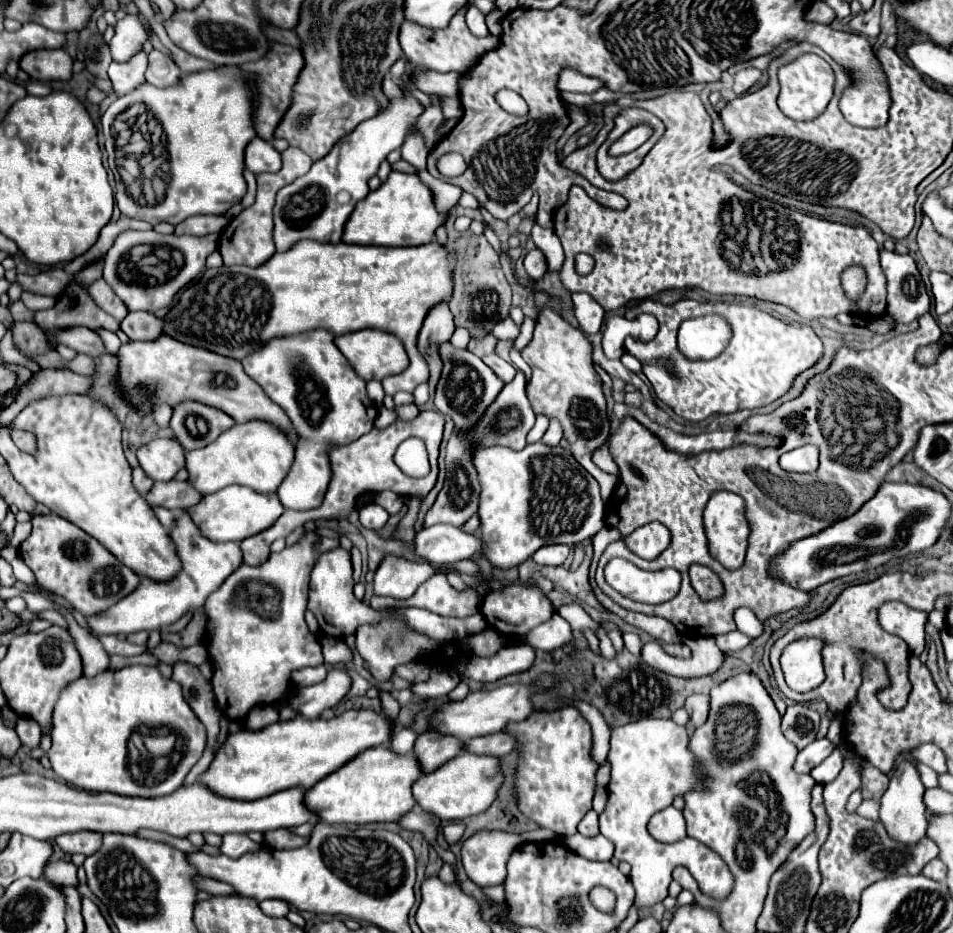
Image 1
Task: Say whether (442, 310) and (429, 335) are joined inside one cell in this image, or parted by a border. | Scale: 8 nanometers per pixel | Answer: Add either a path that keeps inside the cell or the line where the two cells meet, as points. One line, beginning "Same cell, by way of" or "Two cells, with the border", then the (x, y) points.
Same cell, by way of (435, 325)

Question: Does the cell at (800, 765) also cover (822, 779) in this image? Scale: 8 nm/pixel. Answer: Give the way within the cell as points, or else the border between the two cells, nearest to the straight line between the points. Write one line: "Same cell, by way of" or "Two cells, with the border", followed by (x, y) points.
Two cells, with the border (809, 774), (811, 769), (822, 763), (837, 747)

